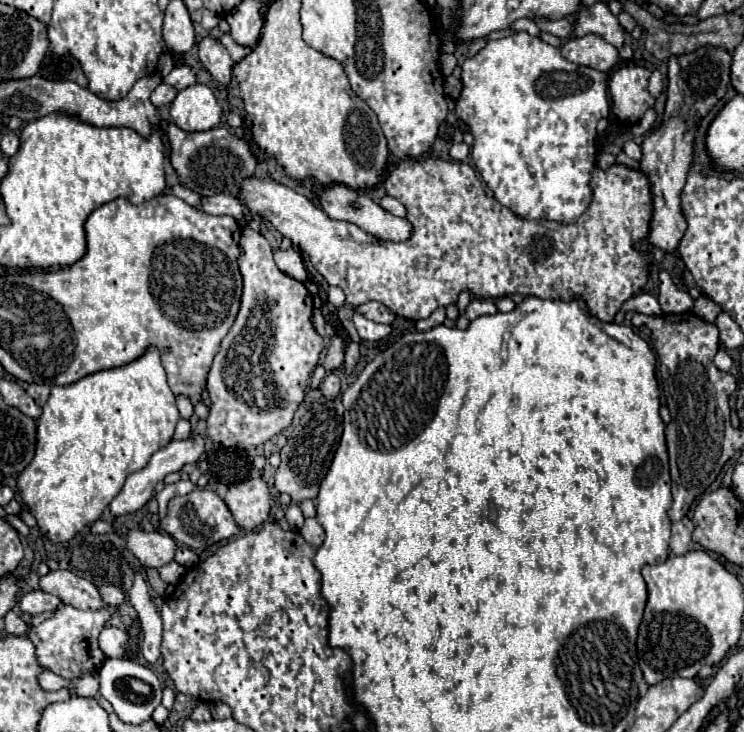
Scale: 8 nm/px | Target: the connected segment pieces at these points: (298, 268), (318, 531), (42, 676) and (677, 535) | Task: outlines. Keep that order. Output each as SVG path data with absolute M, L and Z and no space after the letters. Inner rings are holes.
M290 248L290 250L276 250L274 252L274 262L276 266L292 276L294 280L300 280L300 282L306 282L308 280L308 274L306 274L306 268L304 268L304 262L302 262L302 256L298 250Z
M306 518L304 526L300 528L300 534L304 536L306 542L310 542L316 548L322 546L322 542L324 542L324 528L318 524L316 518Z
M50 670L38 674L38 684L40 684L40 688L46 690L46 692L54 692L54 690L58 690L58 688L68 688L68 682L62 680L60 676L56 676L56 674L50 672ZM56 684L58 684L58 688L56 688Z
M684 516L678 522L672 522L672 540L670 540L670 548L674 554L686 554L694 548L692 544L692 532L694 532L694 524L688 516Z

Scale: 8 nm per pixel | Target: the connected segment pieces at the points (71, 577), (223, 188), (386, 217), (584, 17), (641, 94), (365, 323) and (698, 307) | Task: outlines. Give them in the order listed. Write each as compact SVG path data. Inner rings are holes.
M54 570L40 578L38 582L40 590L56 594L62 598L62 602L72 604L76 608L102 608L102 600L96 592L96 586L84 578L78 578L76 574L68 570Z
M176 124L166 130L170 144L170 164L176 172L178 184L196 192L198 196L212 194L236 194L246 178L256 176L258 160L250 152L250 146L238 136L230 134L226 128L212 128L206 132L184 132Z
M332 184L332 186L326 186L326 188L320 188L320 192L316 192L312 188L312 194L318 198L320 202L320 208L326 212L328 218L332 220L344 220L344 222L352 222L356 224L358 228L362 228L364 232L380 238L380 240L390 240L390 242L402 242L410 236L412 232L412 226L406 218L398 218L398 216L392 216L388 214L380 204L376 204L374 200L370 200L364 192L360 190L352 190L348 186L342 186L342 184Z
M604 2L582 6L576 12L576 20L570 36L586 36L586 34L598 34L616 48L622 48L624 42L624 30L620 28L616 16L612 16L612 12Z
M628 66L628 70L616 70L610 80L612 112L630 124L636 124L650 108L654 108L654 96L648 92L650 72L640 66Z
M358 310L354 312L352 320L354 320L354 326L356 326L360 338L364 338L364 340L382 340L382 338L386 338L390 334L390 326L376 324L376 322L364 318Z
M698 296L696 304L694 304L694 312L704 318L706 322L716 322L718 314L722 312L720 306L716 306L716 302L712 302L708 296Z

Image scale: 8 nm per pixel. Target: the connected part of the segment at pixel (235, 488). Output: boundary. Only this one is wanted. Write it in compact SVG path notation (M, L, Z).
M262 478L232 484L224 502L228 504L236 524L244 530L254 530L270 514L270 492Z

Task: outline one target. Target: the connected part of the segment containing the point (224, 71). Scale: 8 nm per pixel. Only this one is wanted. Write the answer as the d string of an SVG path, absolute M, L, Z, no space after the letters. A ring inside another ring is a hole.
M208 36L200 42L200 60L220 88L226 88L230 84L234 60L230 58L228 50L216 42L216 38Z

